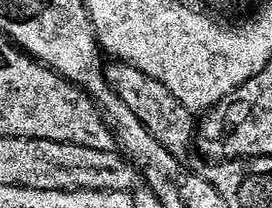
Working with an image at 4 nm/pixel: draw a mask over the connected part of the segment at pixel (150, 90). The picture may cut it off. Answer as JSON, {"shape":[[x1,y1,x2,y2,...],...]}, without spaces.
{"shape":[[116,61,112,66,107,66,104,77,118,99,122,99,122,103,126,103,126,107,130,107,134,115,138,115,142,127,146,127,146,131,150,131,150,135,154,135,154,139,158,139,162,147,169,149,175,157,187,158,188,148,191,145,193,148,198,137,198,121,197,118,192,118,195,117,193,110,174,99,174,95,170,95,170,91,166,91,166,87,158,83,158,79,150,79,150,75,138,71,138,67,127,65,125,61]]}

